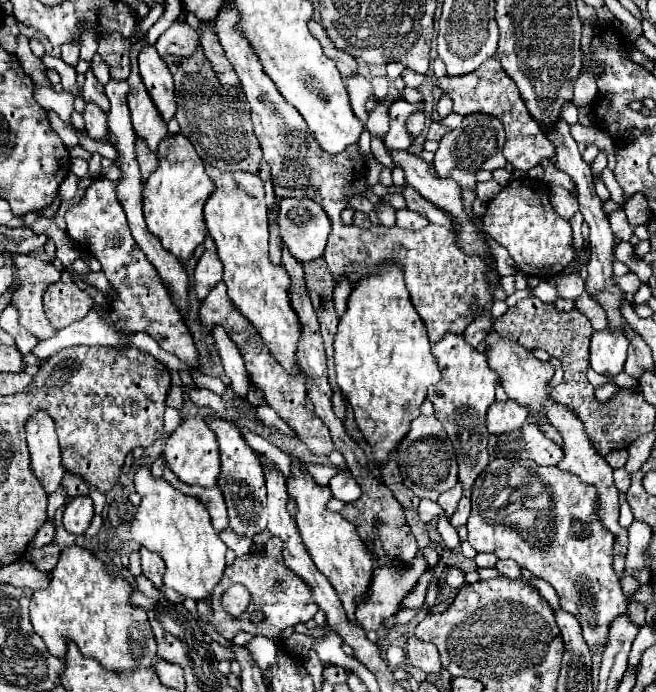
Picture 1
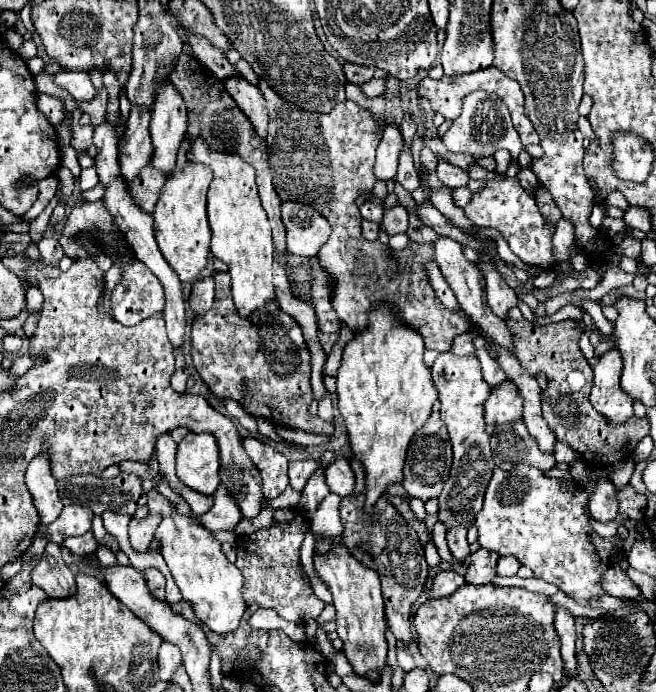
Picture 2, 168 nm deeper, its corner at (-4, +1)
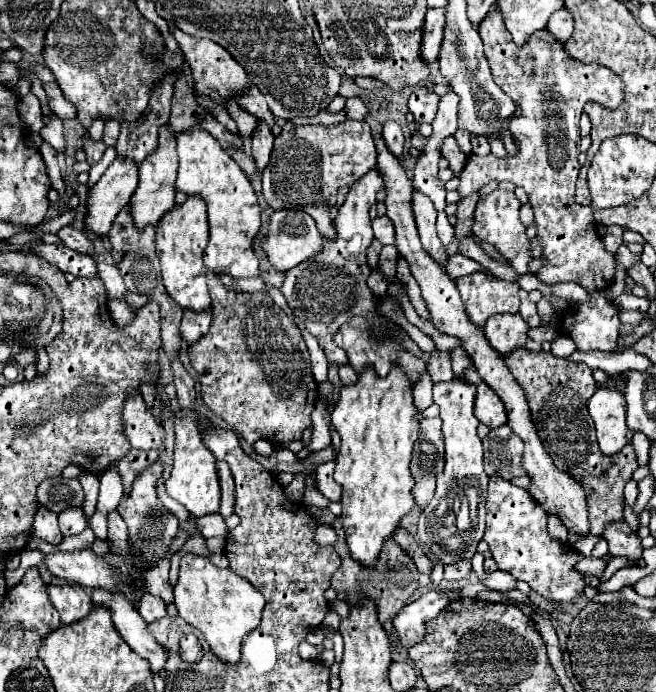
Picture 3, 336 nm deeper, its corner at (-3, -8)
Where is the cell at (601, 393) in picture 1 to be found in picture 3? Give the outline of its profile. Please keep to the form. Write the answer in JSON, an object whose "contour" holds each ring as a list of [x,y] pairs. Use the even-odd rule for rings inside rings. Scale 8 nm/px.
{"contour":[[[599,387],[589,401],[589,413],[597,427],[597,441],[605,457],[621,453],[621,449],[631,441],[633,433],[625,423],[625,399],[619,391]]]}

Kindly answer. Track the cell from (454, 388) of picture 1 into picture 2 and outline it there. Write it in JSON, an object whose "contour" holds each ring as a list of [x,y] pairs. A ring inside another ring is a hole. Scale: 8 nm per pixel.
{"contour":[[[452,352],[440,354],[432,364],[432,378],[438,386],[438,400],[442,402],[440,416],[448,426],[448,436],[454,450],[454,464],[450,470],[450,480],[444,484],[440,500],[438,518],[448,526],[474,522],[476,512],[482,508],[484,490],[494,472],[490,436],[484,424],[484,402],[490,396],[490,386],[482,378],[480,362],[472,356],[456,356]]]}

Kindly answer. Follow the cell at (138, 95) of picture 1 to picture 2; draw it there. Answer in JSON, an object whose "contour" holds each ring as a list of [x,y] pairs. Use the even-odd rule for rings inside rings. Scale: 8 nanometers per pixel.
{"contour":[[[132,104],[126,142],[124,148],[120,148],[120,170],[128,182],[132,182],[132,178],[138,176],[138,170],[142,170],[142,166],[146,166],[154,154],[148,126],[150,126],[150,110],[146,106]]]}

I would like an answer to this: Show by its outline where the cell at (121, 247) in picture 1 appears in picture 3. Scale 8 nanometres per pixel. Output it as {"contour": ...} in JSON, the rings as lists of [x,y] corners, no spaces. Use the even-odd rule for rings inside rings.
{"contour":[[[109,301],[109,313],[111,313],[111,319],[119,325],[119,327],[125,327],[125,325],[129,325],[131,323],[131,319],[133,319],[133,311],[131,311],[131,307],[129,307],[129,303],[127,301]]]}

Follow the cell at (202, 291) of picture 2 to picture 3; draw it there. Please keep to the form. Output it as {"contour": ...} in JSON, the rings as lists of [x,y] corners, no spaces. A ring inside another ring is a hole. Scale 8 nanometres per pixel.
{"contour":[[[185,311],[183,319],[181,319],[181,337],[187,345],[193,345],[197,339],[201,339],[211,325],[211,311],[201,311],[201,313],[193,313],[193,311]]]}

